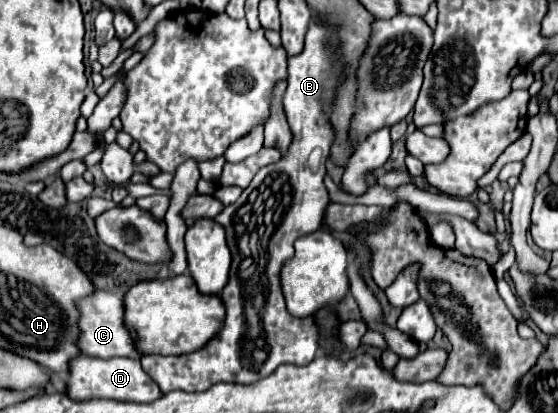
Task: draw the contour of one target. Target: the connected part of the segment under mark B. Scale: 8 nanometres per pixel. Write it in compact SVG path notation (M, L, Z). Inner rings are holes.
M310 21L310 29L306 33L306 45L304 51L296 57L288 59L288 89L284 95L284 111L288 117L288 125L292 131L292 143L288 147L288 153L278 161L270 163L258 169L252 183L242 191L236 203L222 209L218 217L214 217L216 223L220 223L226 231L226 243L232 251L232 267L230 267L230 283L220 293L220 299L226 307L226 319L222 329L212 337L202 349L186 355L146 355L140 359L142 369L146 375L160 387L162 393L170 393L176 389L182 391L206 391L210 385L218 381L228 383L254 383L272 371L276 371L278 365L290 363L290 365L308 365L316 353L318 353L318 327L312 317L292 317L286 311L282 289L278 287L278 271L282 269L282 263L292 255L294 239L308 235L316 231L322 223L324 209L330 201L328 189L324 187L324 163L330 153L332 127L328 121L328 111L332 107L332 101L336 95L336 87L340 83L342 73L342 61L338 57L338 47L334 45L334 31L324 27L318 21Z

